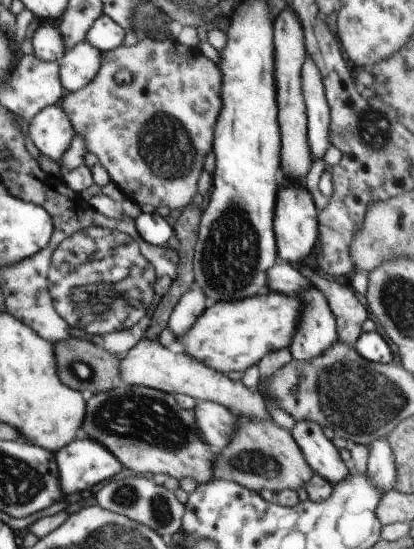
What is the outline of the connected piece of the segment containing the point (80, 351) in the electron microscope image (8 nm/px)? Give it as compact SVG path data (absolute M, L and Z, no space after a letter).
M68 338L55 343L55 362L59 368L59 380L62 380L63 384L69 388L86 395L101 394L101 392L109 392L115 388L113 379L119 377L121 359L119 355L111 354L105 348L85 338Z

